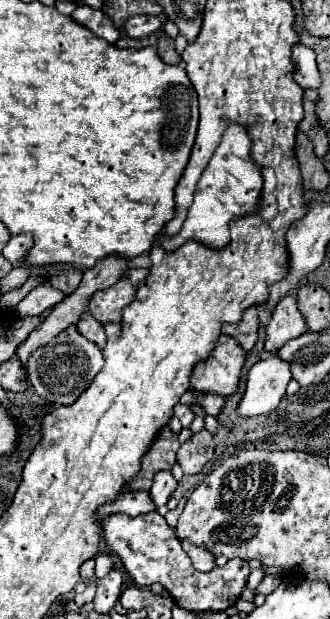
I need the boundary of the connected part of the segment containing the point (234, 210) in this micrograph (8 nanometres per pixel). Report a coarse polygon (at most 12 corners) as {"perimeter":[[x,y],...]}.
{"perimeter":[[228,127],[201,176],[182,231],[214,249],[254,211],[262,177],[246,129]]}

